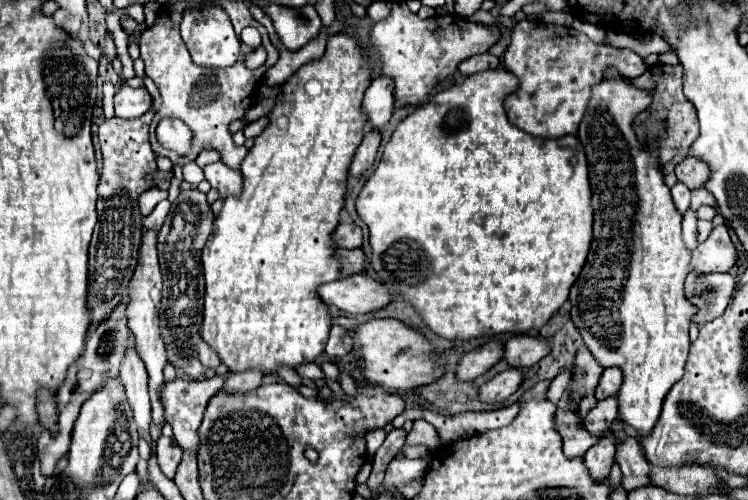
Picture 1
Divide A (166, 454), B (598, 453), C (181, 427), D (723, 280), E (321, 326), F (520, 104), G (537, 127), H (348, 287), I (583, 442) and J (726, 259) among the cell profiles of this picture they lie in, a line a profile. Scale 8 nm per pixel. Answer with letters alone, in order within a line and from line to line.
A
B
C
D
E
F G
H
I
J

